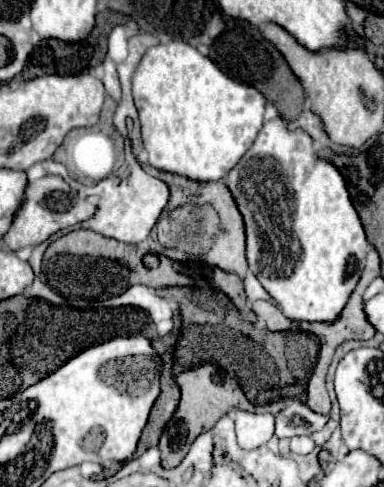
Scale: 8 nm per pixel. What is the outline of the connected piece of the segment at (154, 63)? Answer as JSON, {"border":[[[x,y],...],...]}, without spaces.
{"border":[[[185,41],[147,49],[133,75],[133,97],[149,165],[195,181],[223,179],[253,145],[265,115],[265,97],[255,87],[231,79]]]}

